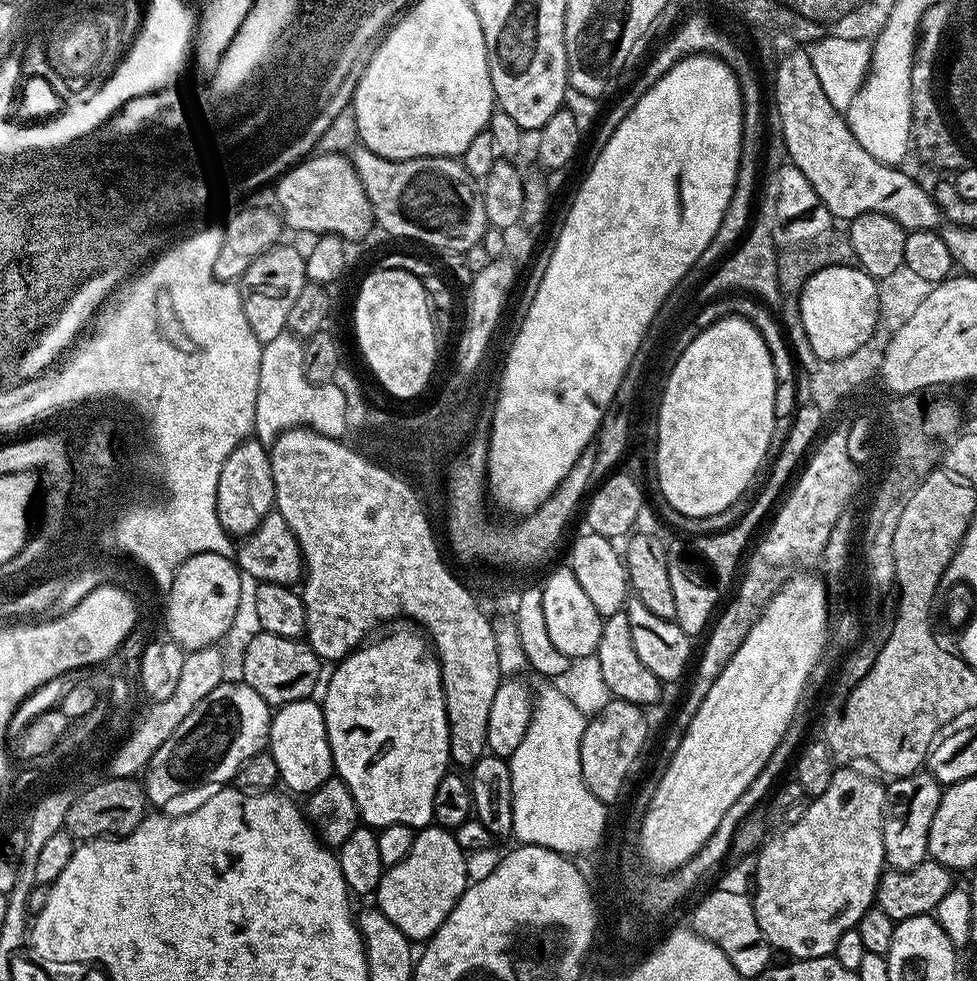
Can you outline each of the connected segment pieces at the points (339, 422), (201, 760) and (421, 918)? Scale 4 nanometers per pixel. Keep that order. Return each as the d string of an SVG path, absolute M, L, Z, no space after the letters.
M285 331L262 346L259 362L258 395L255 402L253 433L264 447L270 448L286 429L309 427L324 436L341 439L347 433L346 399L332 381L314 384L307 380L303 370L303 341Z
M225 682L210 690L210 694L182 718L178 730L158 746L154 758L150 758L142 776L147 803L168 804L187 788L196 788L199 784L224 786L235 781L238 766L242 766L246 758L265 751L271 724L270 705L254 694L248 684Z
M439 826L421 828L414 838L414 846L410 846L410 854L402 858L394 866L384 869L384 876L374 893L375 907L379 908L402 934L406 934L413 942L426 942L442 926L442 922L454 910L454 906L462 898L462 894L468 889L470 877L468 877L469 857L449 829Z

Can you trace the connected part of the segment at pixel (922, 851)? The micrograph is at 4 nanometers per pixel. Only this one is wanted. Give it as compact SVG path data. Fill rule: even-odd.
M921 770L909 776L897 776L887 781L884 790L882 846L885 865L891 871L914 870L914 866L929 859L930 822L934 822L941 791L941 784L927 770Z

